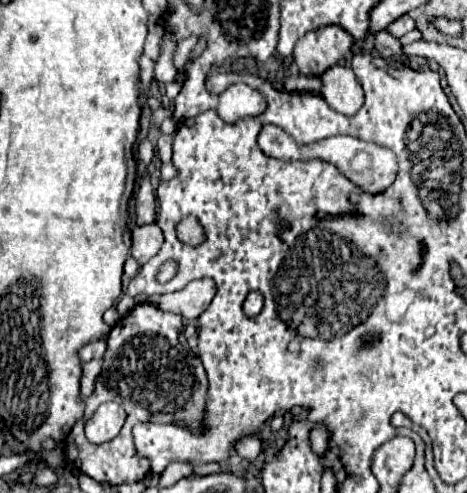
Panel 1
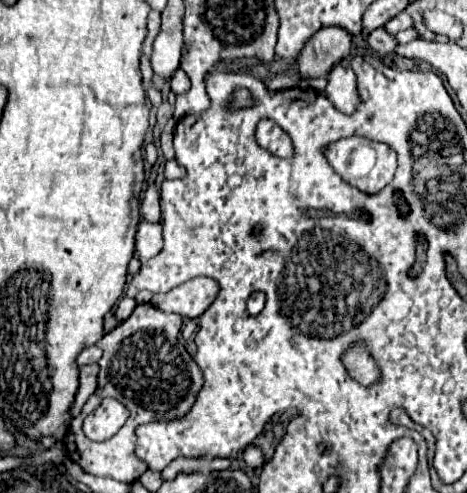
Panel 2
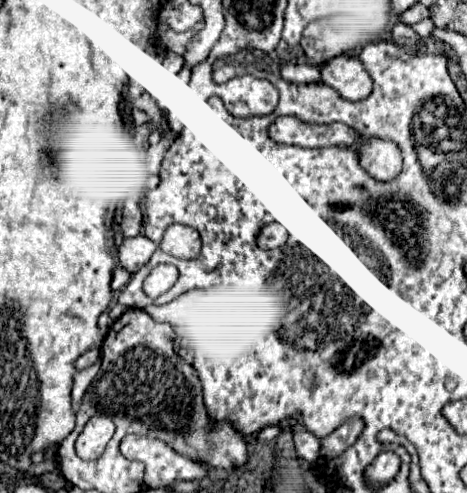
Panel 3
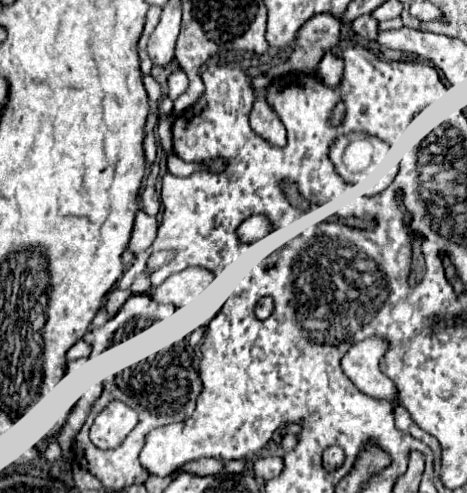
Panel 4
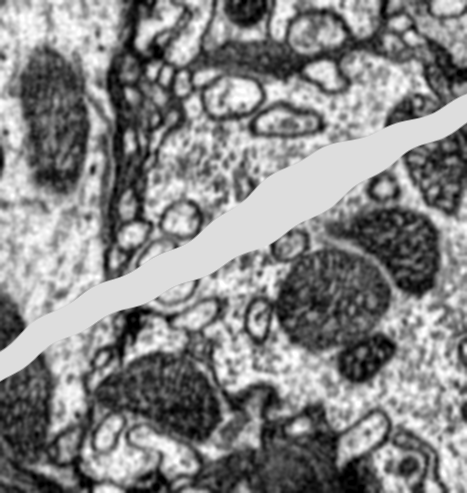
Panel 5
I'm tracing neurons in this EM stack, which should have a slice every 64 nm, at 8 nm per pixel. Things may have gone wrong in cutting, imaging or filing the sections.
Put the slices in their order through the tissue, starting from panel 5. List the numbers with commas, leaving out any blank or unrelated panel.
5, 3, 1, 2, 4

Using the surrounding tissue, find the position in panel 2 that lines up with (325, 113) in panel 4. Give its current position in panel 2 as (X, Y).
(331, 121)

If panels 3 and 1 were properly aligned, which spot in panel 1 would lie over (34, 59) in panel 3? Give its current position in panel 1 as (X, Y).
(40, 52)

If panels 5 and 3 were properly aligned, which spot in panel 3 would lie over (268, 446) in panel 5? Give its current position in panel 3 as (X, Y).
(250, 451)

